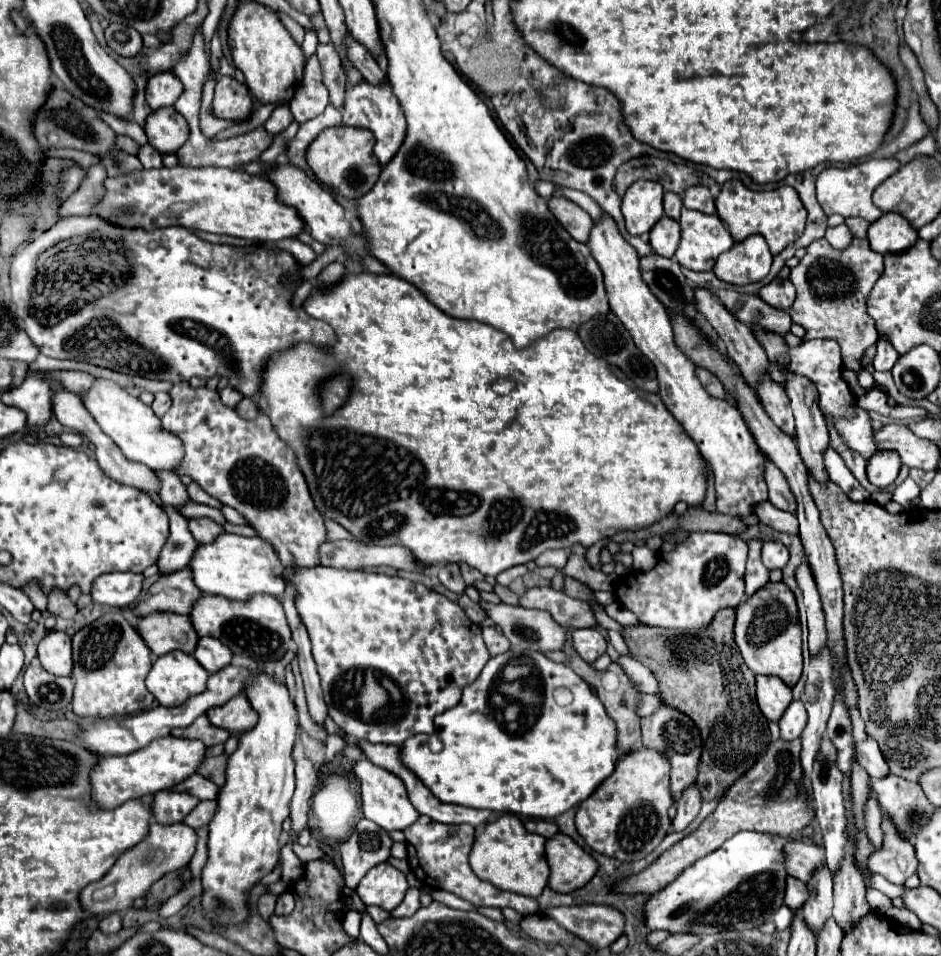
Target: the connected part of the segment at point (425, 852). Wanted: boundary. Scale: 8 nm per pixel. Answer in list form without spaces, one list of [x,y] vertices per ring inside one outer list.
[[[420,816],[414,824],[402,830],[406,836],[406,848],[408,848],[408,862],[412,866],[412,872],[416,878],[434,890],[448,890],[456,894],[458,898],[464,898],[476,906],[496,906],[496,908],[514,908],[522,916],[530,916],[540,912],[540,906],[534,898],[522,896],[522,894],[512,894],[504,892],[490,882],[480,880],[470,864],[468,864],[468,854],[474,844],[474,826],[470,824],[438,824],[430,820],[428,816]]]

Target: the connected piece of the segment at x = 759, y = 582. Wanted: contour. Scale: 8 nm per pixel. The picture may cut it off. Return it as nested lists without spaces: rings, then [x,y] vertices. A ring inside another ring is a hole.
[[[750,540],[748,548],[750,548],[750,554],[748,554],[748,564],[746,564],[746,596],[752,596],[760,588],[764,588],[770,582],[770,578],[768,578],[768,570],[764,568],[760,560],[762,544],[758,540]]]

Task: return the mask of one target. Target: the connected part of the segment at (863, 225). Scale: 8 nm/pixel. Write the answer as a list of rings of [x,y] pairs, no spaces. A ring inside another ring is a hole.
[[[848,218],[848,220],[846,220],[846,226],[850,228],[852,236],[856,236],[856,238],[866,238],[866,232],[868,232],[870,222],[866,222],[866,220],[862,220],[862,218]]]

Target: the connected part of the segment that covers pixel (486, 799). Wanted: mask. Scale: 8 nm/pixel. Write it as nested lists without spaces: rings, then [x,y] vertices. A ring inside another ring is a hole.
[[[544,654],[535,655],[538,658],[534,658],[534,670],[538,670],[538,700],[532,702],[532,704],[526,704],[520,700],[520,704],[506,704],[504,708],[498,708],[498,706],[492,706],[490,704],[490,692],[492,692],[492,684],[498,676],[498,672],[492,672],[494,676],[490,676],[488,672],[488,664],[484,666],[484,670],[480,672],[480,676],[474,680],[474,684],[466,686],[464,688],[464,694],[462,694],[462,700],[454,706],[454,708],[448,708],[446,712],[438,714],[434,718],[434,734],[442,740],[442,750],[440,752],[432,752],[430,746],[428,746],[428,736],[426,734],[416,734],[412,736],[410,740],[406,740],[404,744],[404,752],[402,752],[402,762],[412,770],[416,772],[416,776],[430,788],[430,792],[440,798],[442,802],[448,802],[448,804],[460,804],[460,806],[470,806],[470,808],[486,808],[486,810],[492,810],[492,812],[510,812],[510,814],[520,814],[520,816],[526,816],[526,818],[542,818],[542,820],[552,820],[560,814],[564,814],[566,810],[578,806],[580,802],[584,802],[586,798],[590,798],[590,794],[594,794],[594,788],[598,788],[598,784],[602,784],[612,772],[614,772],[614,766],[616,766],[616,758],[618,758],[618,752],[616,752],[616,738],[618,738],[618,730],[614,726],[614,720],[610,720],[610,716],[606,714],[606,708],[602,706],[602,702],[598,700],[598,696],[592,692],[592,688],[568,666],[564,664],[556,664],[552,662],[550,658],[546,658]],[[556,688],[568,688],[572,690],[574,694],[574,700],[570,706],[558,706],[552,698],[552,692]]]

